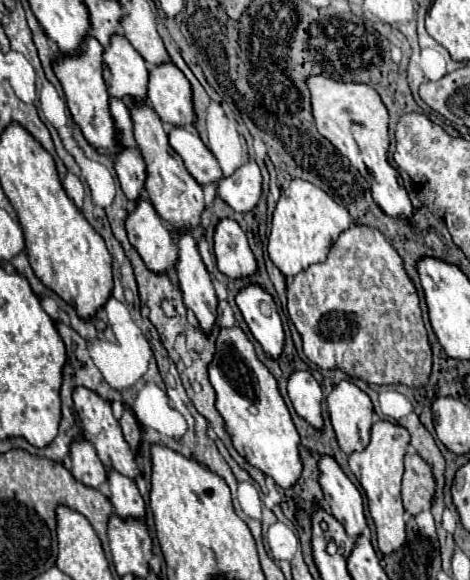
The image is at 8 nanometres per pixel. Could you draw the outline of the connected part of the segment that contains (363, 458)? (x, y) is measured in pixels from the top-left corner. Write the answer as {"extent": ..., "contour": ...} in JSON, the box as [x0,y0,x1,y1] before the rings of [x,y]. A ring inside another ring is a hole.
{"extent":[349,419,409,555],"contour":[[[379,419],[371,427],[371,441],[361,453],[351,453],[349,455],[349,469],[361,483],[367,503],[369,503],[369,513],[373,517],[375,529],[377,529],[377,541],[379,549],[389,555],[397,547],[405,543],[405,519],[403,519],[403,505],[401,505],[401,475],[403,475],[403,457],[405,449],[409,445],[409,431],[401,425],[393,425],[391,421]]]}

